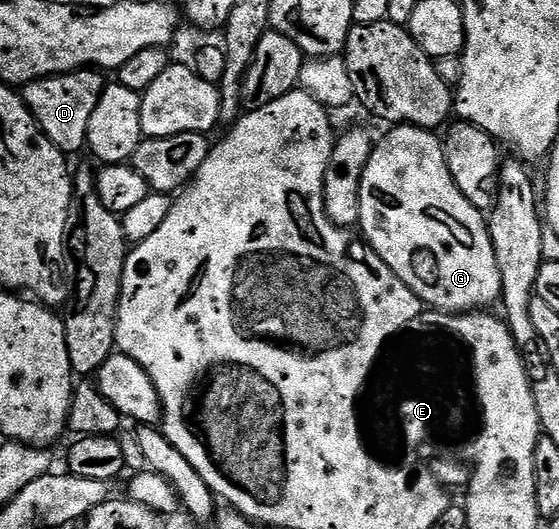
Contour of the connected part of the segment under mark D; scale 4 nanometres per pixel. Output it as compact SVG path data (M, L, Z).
M85 68L70 74L52 74L23 87L22 97L28 111L42 128L44 135L66 156L73 156L88 144L90 115L98 108L98 100L106 85L105 75L95 68Z

